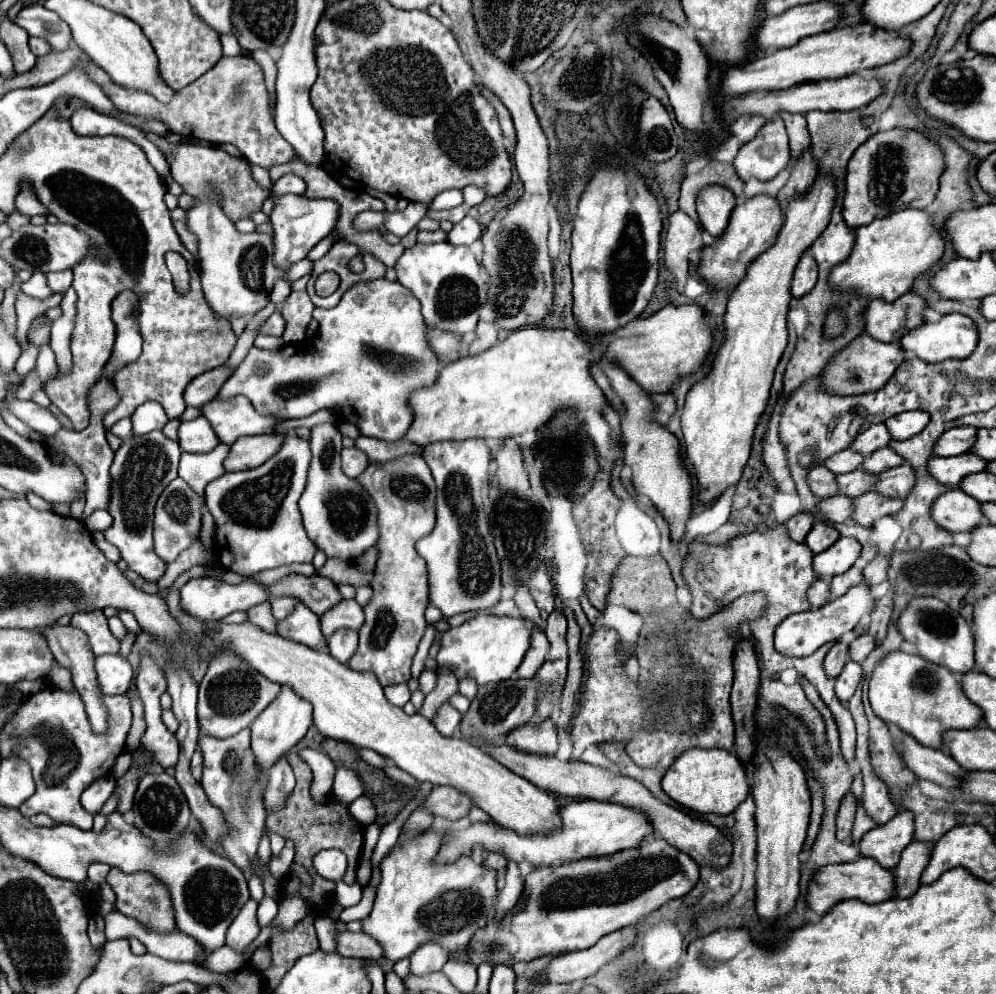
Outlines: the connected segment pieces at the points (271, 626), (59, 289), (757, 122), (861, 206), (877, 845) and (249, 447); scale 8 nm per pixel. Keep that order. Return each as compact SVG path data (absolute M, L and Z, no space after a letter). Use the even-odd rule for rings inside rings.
M259 603L257 607L251 607L249 611L249 621L253 621L255 625L261 625L261 629L269 629L269 633L275 631L275 619L271 613L271 603Z
M59 271L59 273L47 273L47 285L51 287L53 293L63 293L71 287L73 281L73 273L67 271Z
M739 117L731 127L729 127L729 131L731 131L731 135L735 135L741 143L747 143L747 141L751 141L755 135L757 135L757 131L765 125L767 121L761 121L761 117Z
M891 129L885 133L875 133L855 151L847 165L845 199L841 211L845 223L857 229L861 225L869 225L875 217L885 217L907 207L927 209L937 195L943 165L939 145L919 131Z
M909 811L897 813L889 823L867 831L859 841L863 857L873 857L881 867L893 869L901 851L913 841L913 815Z
M251 435L239 437L231 445L231 453L225 459L227 471L243 471L261 465L263 461L271 459L283 445L283 435Z

